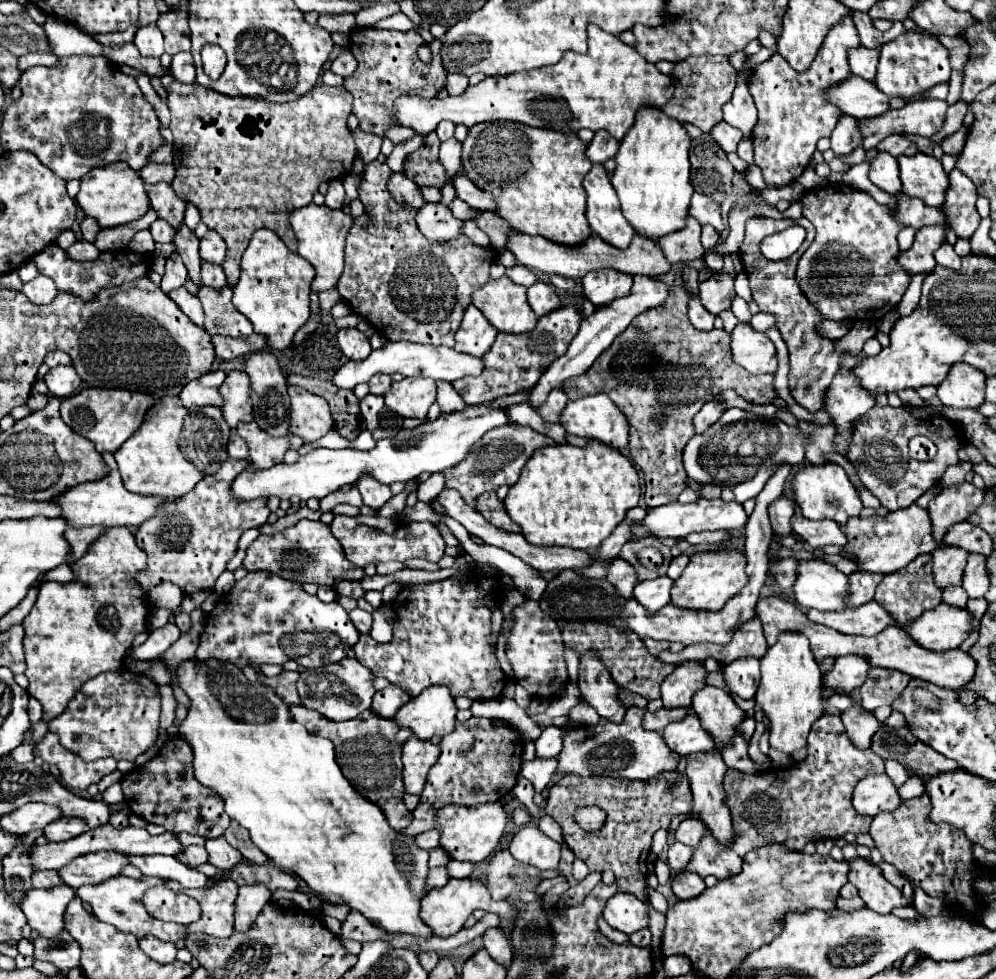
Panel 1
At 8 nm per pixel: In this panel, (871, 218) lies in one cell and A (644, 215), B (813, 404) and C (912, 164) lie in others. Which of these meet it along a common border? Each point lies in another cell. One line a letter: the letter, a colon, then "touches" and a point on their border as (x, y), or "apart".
A: apart
B: touches (796, 267)
C: touches (920, 201)

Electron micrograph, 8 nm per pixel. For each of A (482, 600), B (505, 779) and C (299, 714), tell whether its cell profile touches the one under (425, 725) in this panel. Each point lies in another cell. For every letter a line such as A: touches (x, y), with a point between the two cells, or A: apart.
A: touches (434, 685)
B: touches (452, 731)
C: touches (394, 723)

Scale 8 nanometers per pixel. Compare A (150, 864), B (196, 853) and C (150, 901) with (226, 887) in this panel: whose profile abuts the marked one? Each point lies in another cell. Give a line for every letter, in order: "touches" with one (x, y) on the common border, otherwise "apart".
A: touches (194, 887)
B: apart
C: touches (198, 904)

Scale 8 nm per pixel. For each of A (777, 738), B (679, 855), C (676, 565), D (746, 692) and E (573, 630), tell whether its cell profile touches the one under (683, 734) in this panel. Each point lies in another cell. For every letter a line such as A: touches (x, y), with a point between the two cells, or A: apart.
A: apart
B: apart
C: apart
D: apart
E: apart

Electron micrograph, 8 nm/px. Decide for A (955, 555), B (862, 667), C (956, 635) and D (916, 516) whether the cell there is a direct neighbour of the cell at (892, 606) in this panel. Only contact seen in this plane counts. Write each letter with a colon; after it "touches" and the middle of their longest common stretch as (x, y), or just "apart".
A: touches (932, 574)
B: apart
C: touches (920, 613)
D: touches (907, 564)

